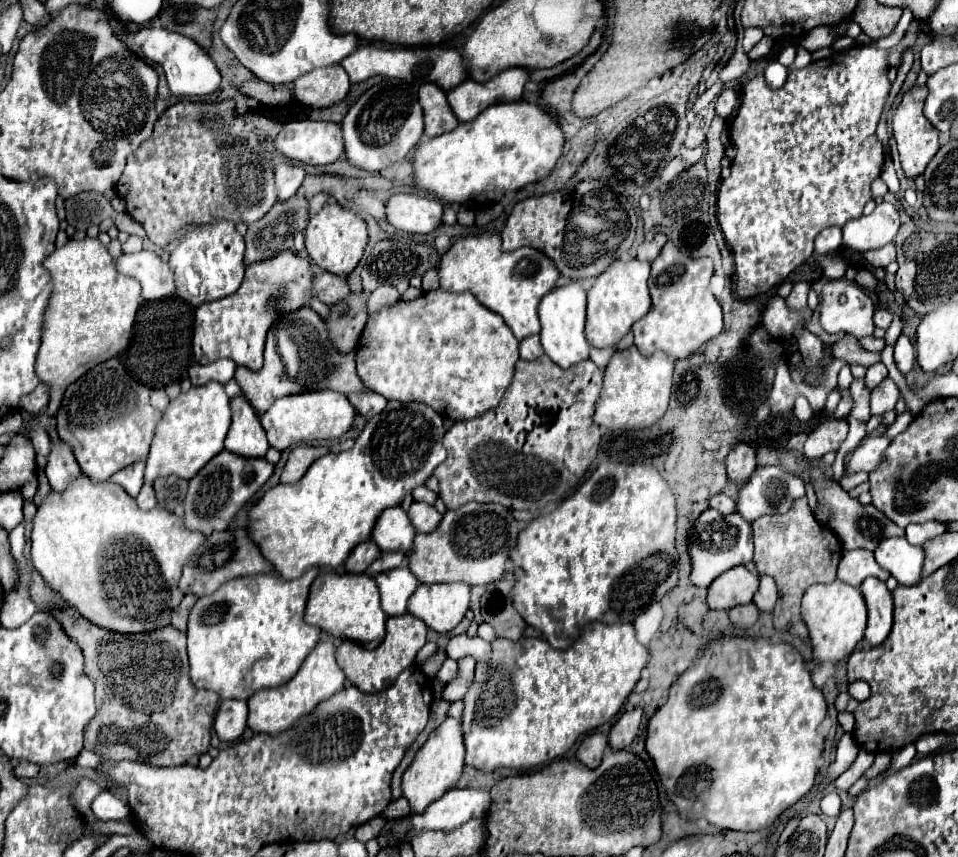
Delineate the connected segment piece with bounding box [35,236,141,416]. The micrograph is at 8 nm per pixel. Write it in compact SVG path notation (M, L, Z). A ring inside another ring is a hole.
M71 238L65 246L55 248L43 264L51 272L51 300L43 318L41 348L35 372L49 386L47 413L53 416L61 406L69 384L93 366L120 355L129 346L133 322L141 304L141 286L115 270L115 260L97 238Z

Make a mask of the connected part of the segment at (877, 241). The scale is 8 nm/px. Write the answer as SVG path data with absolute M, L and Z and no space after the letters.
M881 202L869 216L859 216L843 226L843 246L859 252L881 248L897 236L899 212L893 204Z

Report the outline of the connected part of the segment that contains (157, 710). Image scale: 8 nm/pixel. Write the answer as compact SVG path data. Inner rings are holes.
M65 606L47 608L55 620L63 626L67 636L79 644L85 658L85 674L95 684L97 714L85 728L85 748L101 756L101 766L119 764L123 760L145 762L151 766L181 766L189 756L203 754L209 750L213 718L219 696L215 692L197 690L189 680L189 660L185 650L185 634L173 626L163 626L155 632L119 634L103 630L75 612L67 612Z

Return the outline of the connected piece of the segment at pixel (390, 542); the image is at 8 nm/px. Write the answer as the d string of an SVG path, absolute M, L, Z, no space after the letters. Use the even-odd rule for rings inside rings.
M399 506L387 508L387 512L383 512L383 516L375 522L375 532L371 532L371 540L375 540L383 552L401 550L403 554L409 554L413 548L413 538L415 528Z

